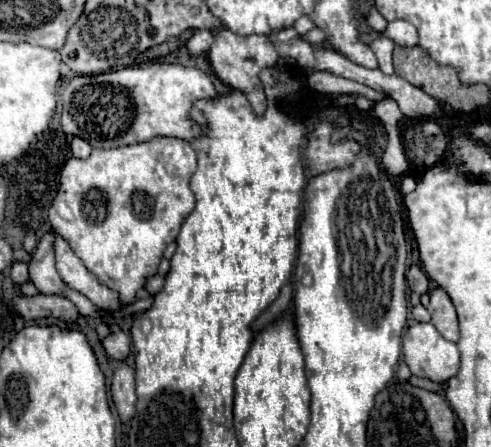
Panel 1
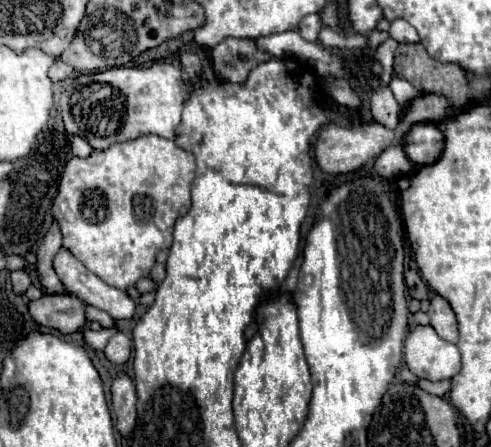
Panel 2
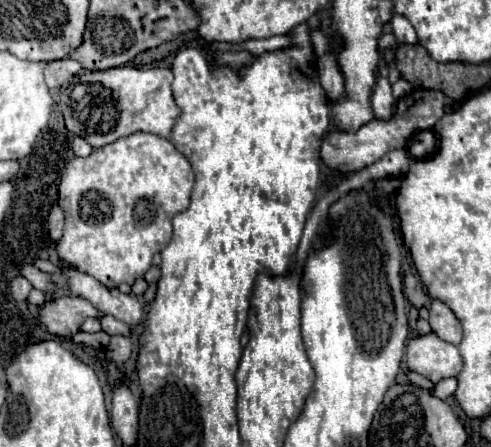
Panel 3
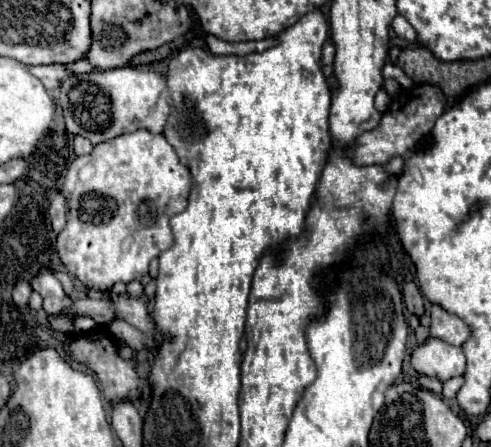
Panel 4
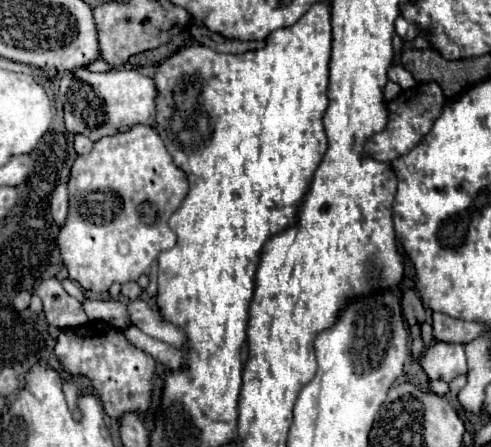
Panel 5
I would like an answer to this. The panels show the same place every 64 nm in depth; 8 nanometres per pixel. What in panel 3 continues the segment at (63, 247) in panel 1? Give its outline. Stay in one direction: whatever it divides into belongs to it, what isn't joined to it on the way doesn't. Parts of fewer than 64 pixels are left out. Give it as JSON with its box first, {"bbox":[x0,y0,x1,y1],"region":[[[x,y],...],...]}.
{"bbox":[60,258,142,326],"region":[[[60,258],[62,276],[68,280],[68,288],[72,294],[86,298],[94,308],[104,314],[114,316],[116,320],[126,322],[128,326],[136,326],[142,320],[142,304],[136,296],[122,294],[118,288],[108,288],[96,278],[80,272],[76,266],[70,266]]]}

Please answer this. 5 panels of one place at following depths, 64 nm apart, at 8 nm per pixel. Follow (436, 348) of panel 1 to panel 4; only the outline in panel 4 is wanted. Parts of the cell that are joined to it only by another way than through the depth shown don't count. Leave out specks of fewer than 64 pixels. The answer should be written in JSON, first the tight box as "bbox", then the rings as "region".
{"bbox":[410,336,466,382],"region":[[[430,336],[422,344],[414,346],[410,354],[410,364],[418,374],[444,382],[448,378],[464,374],[466,358],[462,354],[462,348]]]}

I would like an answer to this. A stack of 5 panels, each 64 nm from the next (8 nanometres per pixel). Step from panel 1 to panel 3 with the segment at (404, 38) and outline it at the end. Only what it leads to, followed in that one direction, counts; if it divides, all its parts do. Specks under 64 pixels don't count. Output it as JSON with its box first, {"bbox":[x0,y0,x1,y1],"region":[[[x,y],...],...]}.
{"bbox":[390,16,416,44],"region":[[[394,16],[394,20],[390,20],[392,24],[392,34],[398,42],[408,42],[408,44],[416,44],[416,32],[412,28],[412,24],[404,18],[404,16]]]}

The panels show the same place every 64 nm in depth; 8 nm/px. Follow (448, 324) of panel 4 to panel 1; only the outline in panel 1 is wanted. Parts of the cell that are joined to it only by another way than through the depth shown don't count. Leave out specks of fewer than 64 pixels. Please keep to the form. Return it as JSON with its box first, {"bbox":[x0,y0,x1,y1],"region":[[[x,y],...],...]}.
{"bbox":[428,288,460,342],"region":[[[434,288],[430,292],[430,304],[428,304],[428,312],[432,314],[432,324],[436,326],[436,330],[452,340],[458,342],[460,338],[460,330],[458,330],[458,316],[456,316],[456,308],[450,300],[450,296],[442,290],[442,288]]]}

